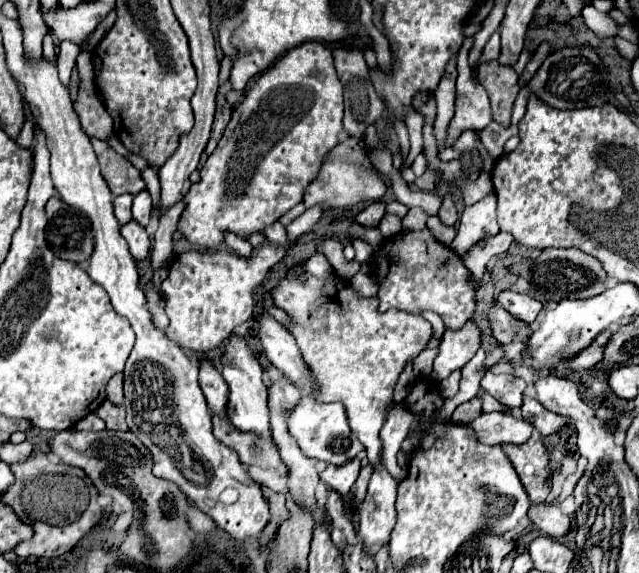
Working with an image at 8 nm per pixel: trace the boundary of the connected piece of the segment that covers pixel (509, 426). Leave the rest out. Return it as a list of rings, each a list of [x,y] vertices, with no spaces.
[[[480,413],[474,421],[466,423],[476,433],[480,443],[504,445],[504,443],[524,443],[530,439],[534,427],[526,423],[520,415],[506,413]]]

